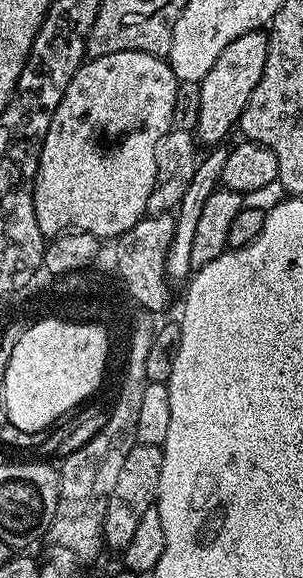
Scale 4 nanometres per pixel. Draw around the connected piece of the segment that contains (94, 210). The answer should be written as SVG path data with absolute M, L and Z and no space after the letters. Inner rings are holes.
M110 52L110 56L98 56L88 58L74 72L66 92L62 96L62 104L54 112L54 120L50 120L50 132L46 132L46 140L42 144L42 156L36 173L34 184L34 216L38 216L38 228L44 233L45 239L51 240L65 232L79 232L81 234L93 234L101 240L119 239L134 224L138 224L149 213L147 201L156 186L155 157L157 155L158 140L166 136L173 129L172 113L176 110L176 89L178 83L171 66L161 55L147 54L146 52Z

